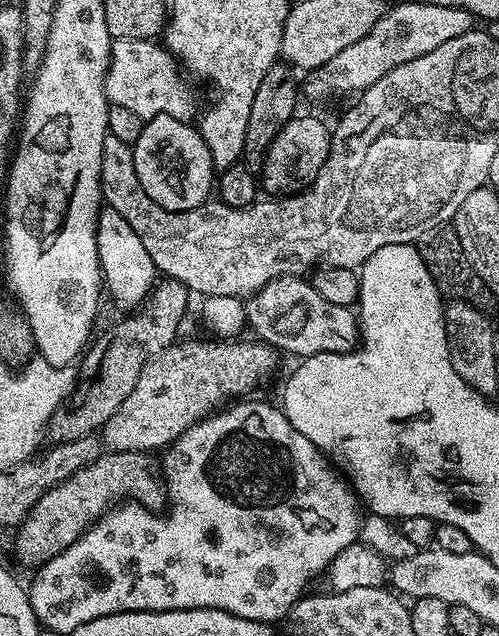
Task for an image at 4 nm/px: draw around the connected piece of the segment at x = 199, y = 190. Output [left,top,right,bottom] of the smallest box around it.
[131,114,214,211]

